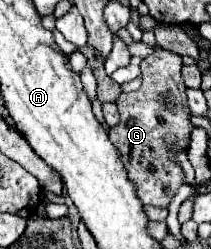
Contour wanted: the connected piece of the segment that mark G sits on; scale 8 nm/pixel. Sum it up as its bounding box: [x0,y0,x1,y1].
[109,49,193,207]

